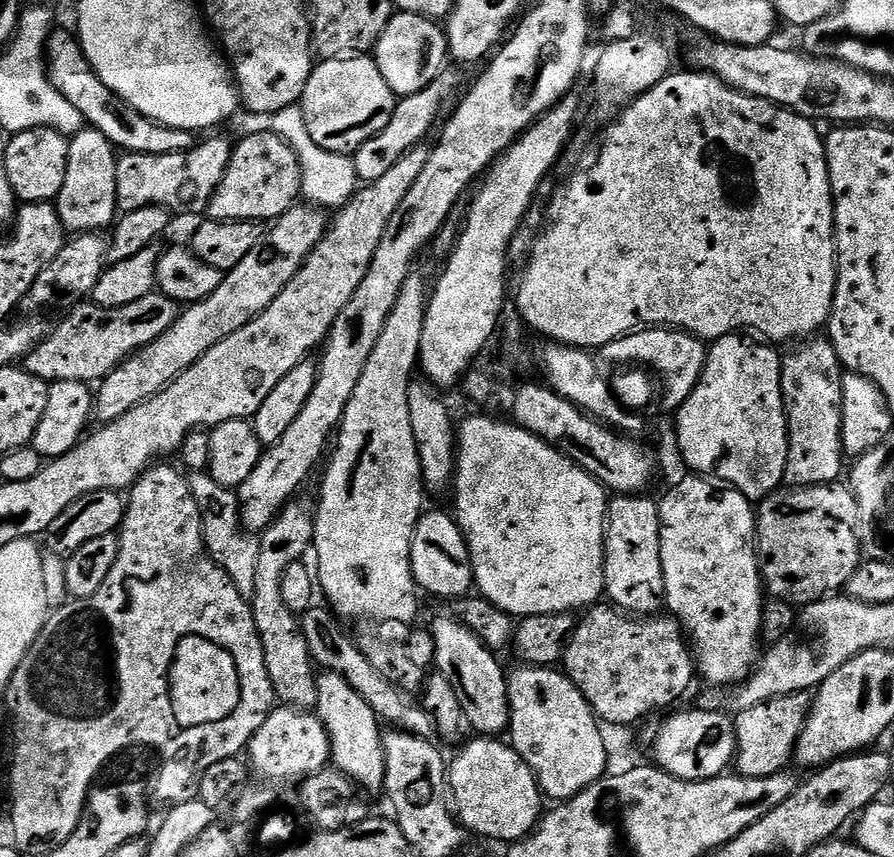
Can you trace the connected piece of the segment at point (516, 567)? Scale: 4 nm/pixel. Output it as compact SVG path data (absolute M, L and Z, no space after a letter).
M472 416L469 420L459 421L456 434L456 474L451 491L456 492L456 512L454 519L462 530L464 541L468 543L468 553L472 559L472 578L479 595L509 612L514 618L526 616L545 616L555 612L575 613L575 608L587 610L597 603L604 590L604 529L608 515L609 493L604 485L593 478L582 466L578 466L569 456L563 456L554 446L550 446L533 432L527 432L515 422L503 424L500 420L491 420L488 416Z

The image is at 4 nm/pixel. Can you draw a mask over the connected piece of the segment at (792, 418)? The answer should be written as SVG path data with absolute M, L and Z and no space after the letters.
M808 338L797 343L793 352L784 352L780 362L780 385L784 399L784 413L788 419L788 457L784 471L784 484L789 489L807 488L817 484L835 484L841 479L846 457L842 446L842 365L827 338Z

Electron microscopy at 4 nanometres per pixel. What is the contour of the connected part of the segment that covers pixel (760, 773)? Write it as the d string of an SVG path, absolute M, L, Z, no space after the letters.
M795 692L789 696L776 696L765 704L750 706L750 710L735 713L735 771L746 778L766 778L785 771L793 759L796 743L811 709L812 696L806 692Z

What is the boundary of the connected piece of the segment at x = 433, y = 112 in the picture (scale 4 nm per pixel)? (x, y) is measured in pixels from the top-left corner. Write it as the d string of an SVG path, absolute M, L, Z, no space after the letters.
M445 70L438 78L434 78L434 82L430 82L430 86L426 86L426 90L418 90L418 94L410 94L397 99L396 109L386 130L382 130L374 138L367 140L352 156L360 181L364 184L373 184L378 178L382 178L382 174L386 174L386 170L390 170L390 166L394 166L394 162L398 162L398 158L402 158L402 154L406 154L412 148L421 147L442 104L455 90L456 76L451 70Z

